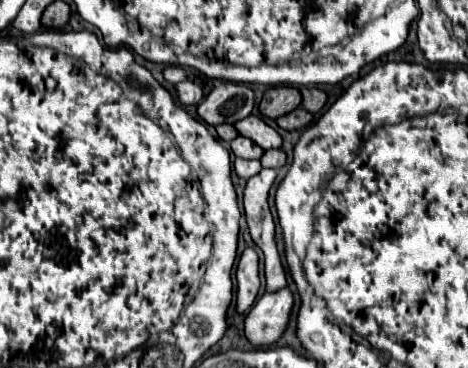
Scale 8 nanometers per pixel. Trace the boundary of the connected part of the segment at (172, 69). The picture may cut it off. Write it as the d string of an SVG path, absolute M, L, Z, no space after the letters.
M169 66L169 68L165 68L163 76L165 76L165 80L171 82L171 84L179 84L179 82L187 80L187 72L185 72L183 68L177 68L177 66Z

